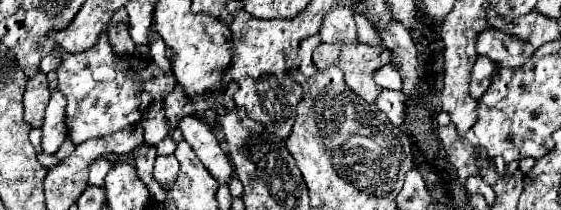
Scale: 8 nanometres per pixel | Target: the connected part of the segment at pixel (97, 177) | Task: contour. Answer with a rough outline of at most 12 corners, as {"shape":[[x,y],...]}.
{"shape":[[105,158],[89,164],[87,184],[103,186],[111,162]]}

